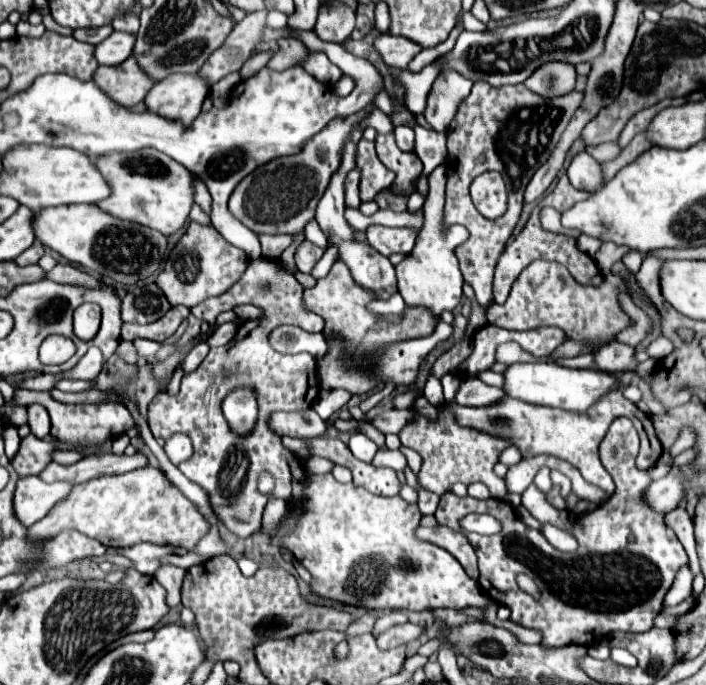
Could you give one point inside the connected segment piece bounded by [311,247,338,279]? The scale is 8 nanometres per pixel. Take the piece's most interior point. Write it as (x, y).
(321, 269)

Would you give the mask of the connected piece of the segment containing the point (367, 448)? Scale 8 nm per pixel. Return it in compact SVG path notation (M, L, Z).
M354 432L354 434L350 436L350 440L348 440L348 446L350 446L352 454L354 454L358 460L368 462L368 464L372 462L374 454L378 452L378 446L376 446L366 434L362 434L362 432Z

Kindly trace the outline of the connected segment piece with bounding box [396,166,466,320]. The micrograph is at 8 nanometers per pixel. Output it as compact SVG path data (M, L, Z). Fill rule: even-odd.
M438 166L430 174L430 192L424 204L424 228L420 230L414 250L404 256L404 260L396 266L398 276L398 292L402 294L406 306L422 306L440 320L444 310L452 310L460 304L463 296L463 276L460 272L458 258L454 256L454 248L464 243L464 226L454 224L448 227L446 234L442 234L442 208L444 208L444 184L446 184L446 170Z

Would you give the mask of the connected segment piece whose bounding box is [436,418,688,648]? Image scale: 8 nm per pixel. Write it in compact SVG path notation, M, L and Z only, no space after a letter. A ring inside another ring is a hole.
M616 418L600 444L602 464L614 478L616 490L610 500L600 504L594 512L580 516L568 530L580 544L574 554L556 550L540 530L528 528L504 500L476 500L472 496L460 498L454 492L440 496L436 520L452 530L462 530L458 520L470 512L486 512L498 518L502 532L494 536L464 534L478 556L478 584L486 596L512 610L510 620L540 630L544 634L542 642L552 648L568 644L598 644L616 630L650 630L678 568L688 564L684 546L676 534L664 526L664 514L654 512L642 502L642 490L650 484L650 476L636 468L638 446L638 432L630 418ZM518 572L526 572L538 582L542 590L538 600L518 588Z

